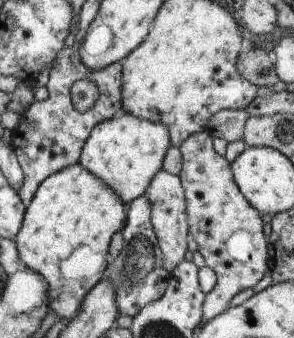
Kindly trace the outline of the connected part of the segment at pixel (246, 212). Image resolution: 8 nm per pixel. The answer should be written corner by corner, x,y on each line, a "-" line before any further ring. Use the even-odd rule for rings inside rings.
203,130
190,135
181,143
179,151
183,159
180,178
187,196
189,233
197,242
198,251
205,259
207,267
213,269
217,276
215,287
207,294
204,303
205,319
208,322
227,311
237,294
255,287
263,279
263,275
267,273
267,241
263,235
263,221
259,212
248,202
248,198
236,183
231,162
215,152
212,134

